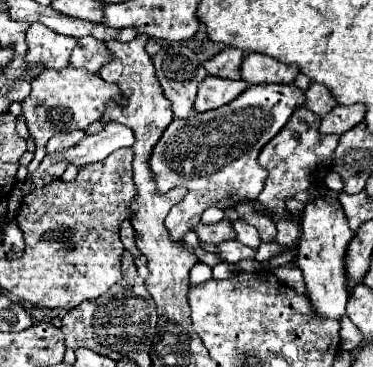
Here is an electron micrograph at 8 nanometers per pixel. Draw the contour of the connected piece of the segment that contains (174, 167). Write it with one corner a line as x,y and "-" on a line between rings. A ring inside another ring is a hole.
251,85
237,99
221,109
191,115
189,119
173,119
161,135
151,155
151,169
159,191
187,187
187,195
177,203
165,225
173,241
183,243
191,217
201,215
207,207
233,207
241,201
255,201
267,179
267,171
259,165
259,151
283,129
291,113
305,103
305,91
295,85

